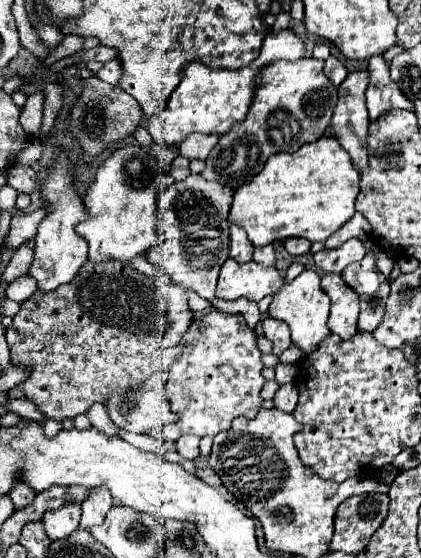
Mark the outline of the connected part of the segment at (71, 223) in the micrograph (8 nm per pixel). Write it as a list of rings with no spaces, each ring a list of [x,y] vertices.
[[[56,150],[56,162],[50,168],[50,174],[44,182],[42,196],[46,200],[48,216],[38,224],[38,234],[34,238],[34,258],[30,264],[28,274],[36,280],[38,290],[50,292],[58,288],[60,284],[72,282],[72,278],[78,274],[82,264],[88,260],[88,246],[84,244],[82,236],[76,236],[76,224],[86,218],[82,196],[72,188],[72,176],[68,166],[68,156]]]

